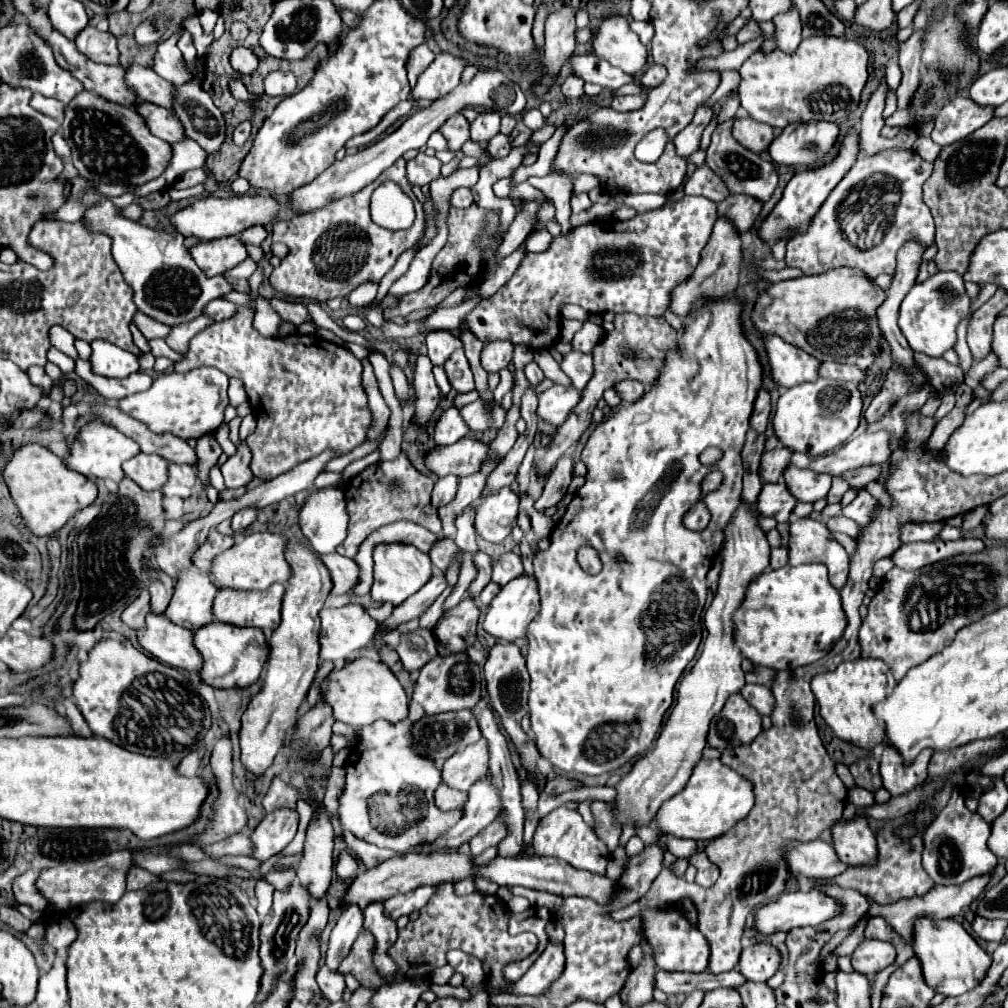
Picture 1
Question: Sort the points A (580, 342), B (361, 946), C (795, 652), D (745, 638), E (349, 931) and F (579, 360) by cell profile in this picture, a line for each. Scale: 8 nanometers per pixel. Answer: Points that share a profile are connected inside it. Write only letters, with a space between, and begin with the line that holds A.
A
B
C D
E
F

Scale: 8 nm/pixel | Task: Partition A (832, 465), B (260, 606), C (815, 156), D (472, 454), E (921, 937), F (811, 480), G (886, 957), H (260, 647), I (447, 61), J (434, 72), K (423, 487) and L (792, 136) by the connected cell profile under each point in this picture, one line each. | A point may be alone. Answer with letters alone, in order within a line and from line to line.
A
B
C L
D
E
F
G
H
I J
K

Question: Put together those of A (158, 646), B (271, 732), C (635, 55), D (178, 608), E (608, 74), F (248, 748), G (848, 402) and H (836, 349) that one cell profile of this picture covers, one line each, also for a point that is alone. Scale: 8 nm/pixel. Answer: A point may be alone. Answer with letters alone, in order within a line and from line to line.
A
B F
C
D
E
G
H

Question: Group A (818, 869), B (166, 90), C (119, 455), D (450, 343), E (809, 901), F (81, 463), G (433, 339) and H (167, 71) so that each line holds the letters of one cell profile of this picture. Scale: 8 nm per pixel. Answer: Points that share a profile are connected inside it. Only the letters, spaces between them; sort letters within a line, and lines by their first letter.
A
B
C F
D G
E
H

